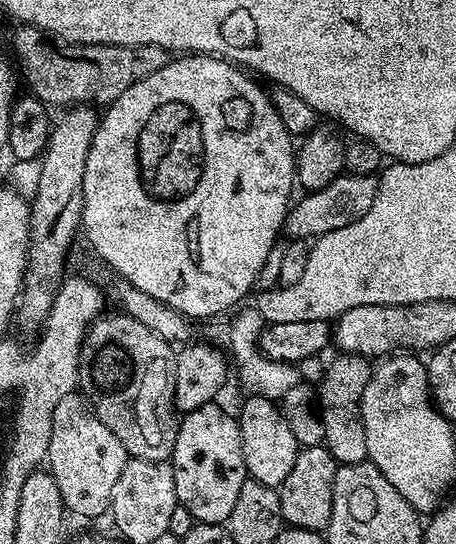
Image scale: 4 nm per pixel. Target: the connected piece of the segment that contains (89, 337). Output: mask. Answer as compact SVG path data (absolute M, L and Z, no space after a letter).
M124 314L109 315L98 316L85 333L77 367L80 391L130 457L168 461L175 450L179 423L173 402L177 352L143 322Z

